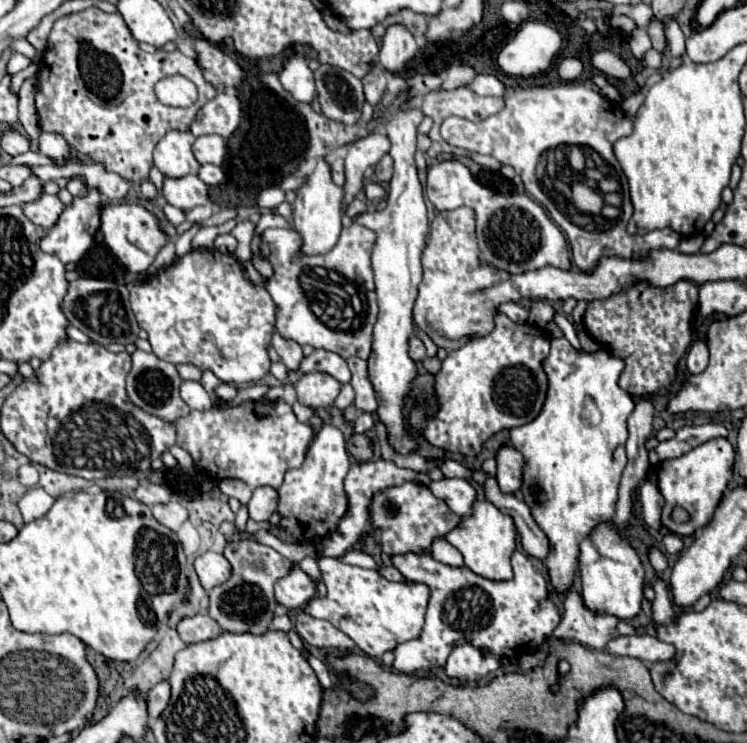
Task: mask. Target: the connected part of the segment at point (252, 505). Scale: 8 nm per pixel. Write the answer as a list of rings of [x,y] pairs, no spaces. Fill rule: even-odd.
[[[270,486],[256,488],[250,502],[248,502],[250,518],[256,522],[268,520],[276,512],[276,508],[278,508],[278,492]]]

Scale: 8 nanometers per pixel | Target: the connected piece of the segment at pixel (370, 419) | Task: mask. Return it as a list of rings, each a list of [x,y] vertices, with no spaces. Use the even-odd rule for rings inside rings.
[[[364,412],[364,414],[360,414],[360,416],[354,420],[354,432],[362,434],[362,432],[370,430],[370,428],[372,428],[372,424],[374,424],[374,416]]]

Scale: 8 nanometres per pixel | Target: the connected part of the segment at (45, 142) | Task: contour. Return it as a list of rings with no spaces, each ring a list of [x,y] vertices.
[[[40,134],[40,152],[50,156],[54,162],[64,164],[70,158],[70,144],[60,134]]]

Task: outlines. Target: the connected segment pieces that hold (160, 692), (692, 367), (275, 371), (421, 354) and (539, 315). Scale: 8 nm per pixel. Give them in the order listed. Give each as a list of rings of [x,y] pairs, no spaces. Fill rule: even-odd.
[[[162,680],[148,692],[150,718],[158,718],[164,712],[164,708],[168,706],[168,700],[170,700],[170,684],[166,680]]]
[[[696,340],[686,356],[686,368],[690,374],[700,374],[708,366],[708,348],[702,340]]]
[[[276,362],[276,364],[272,364],[272,368],[270,368],[270,374],[272,376],[276,376],[284,386],[294,386],[294,380],[290,378],[290,374],[288,374],[288,370],[286,370],[286,366],[282,364],[282,362]]]
[[[418,336],[410,338],[410,358],[414,362],[422,362],[426,358],[426,348],[424,348],[424,344],[422,344],[422,340]]]
[[[538,300],[538,302],[532,302],[532,308],[530,308],[530,324],[544,330],[548,322],[554,320],[554,306],[544,302],[544,300]]]

